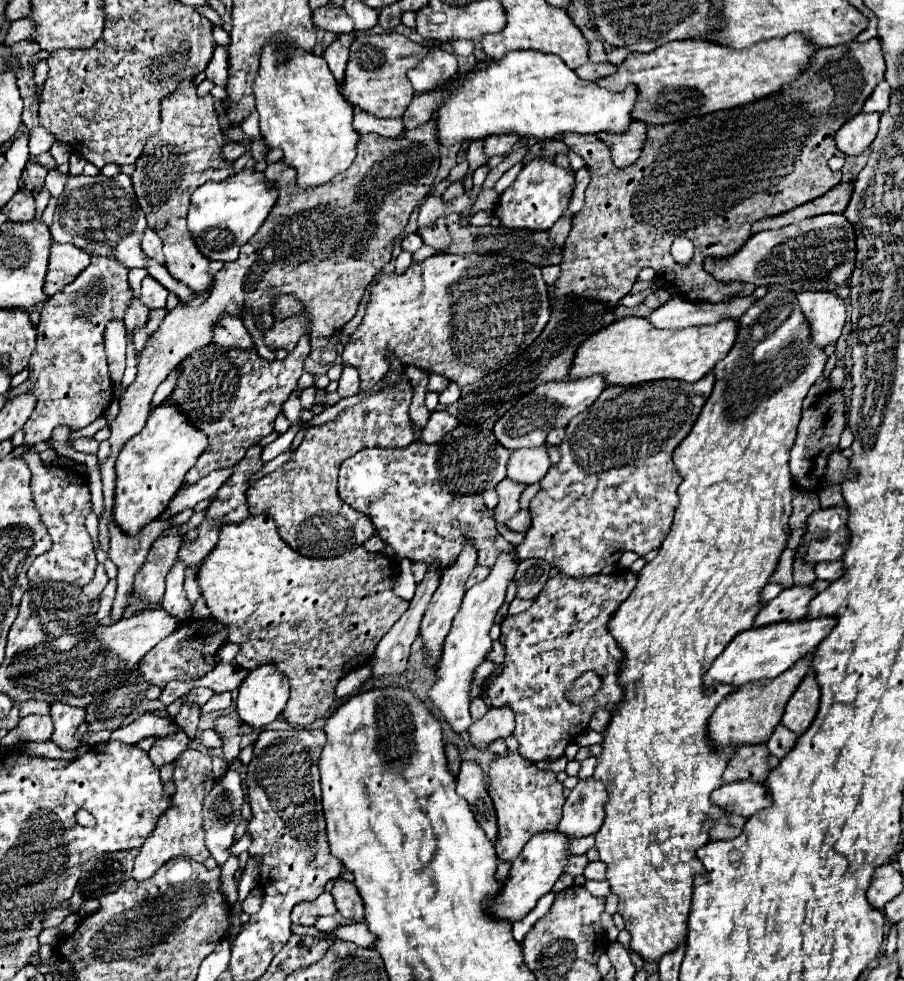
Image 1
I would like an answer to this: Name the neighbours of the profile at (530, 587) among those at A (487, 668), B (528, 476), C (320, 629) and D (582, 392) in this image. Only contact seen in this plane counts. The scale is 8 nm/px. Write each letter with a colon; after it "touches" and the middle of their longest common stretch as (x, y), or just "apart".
A: apart
B: apart
C: apart
D: apart

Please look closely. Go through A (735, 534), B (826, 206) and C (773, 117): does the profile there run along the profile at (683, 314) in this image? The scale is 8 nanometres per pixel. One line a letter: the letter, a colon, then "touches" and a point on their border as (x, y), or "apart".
A: touches (746, 310)
B: apart
C: touches (705, 302)

